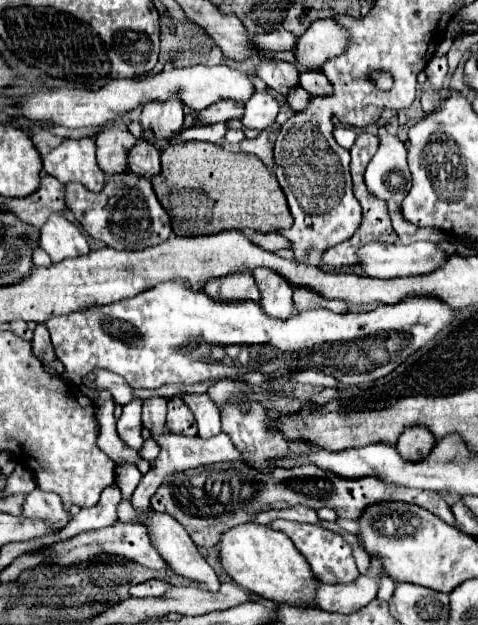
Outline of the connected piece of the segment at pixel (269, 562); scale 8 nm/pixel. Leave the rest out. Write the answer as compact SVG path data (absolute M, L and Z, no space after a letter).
M255 522L237 524L221 534L217 550L221 566L239 586L247 588L249 592L267 596L269 600L299 600L299 596L305 596L307 592L311 592L311 588L315 588L315 584L319 584L311 574L307 560L293 546L289 536L271 530L269 526Z

